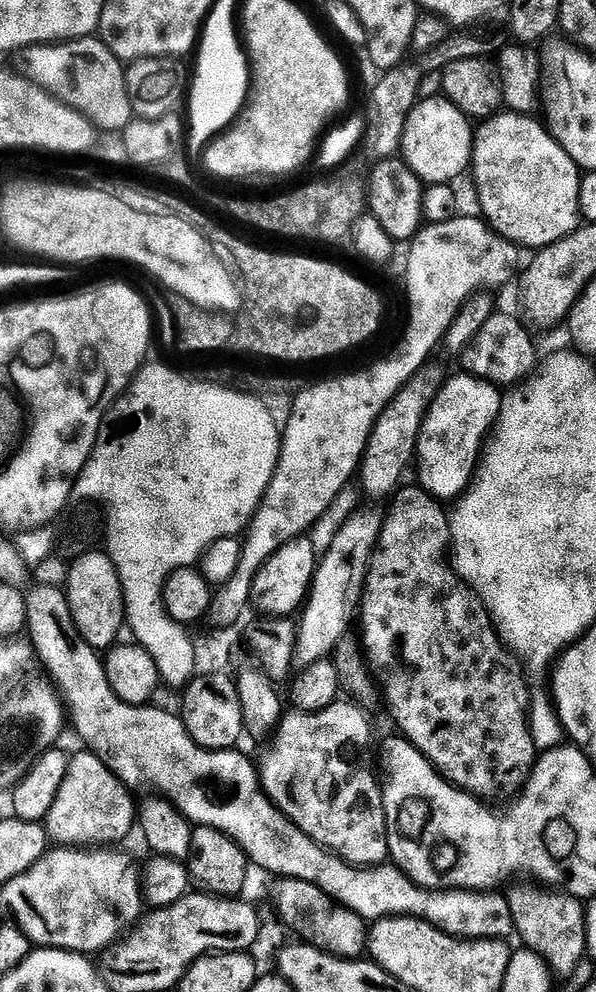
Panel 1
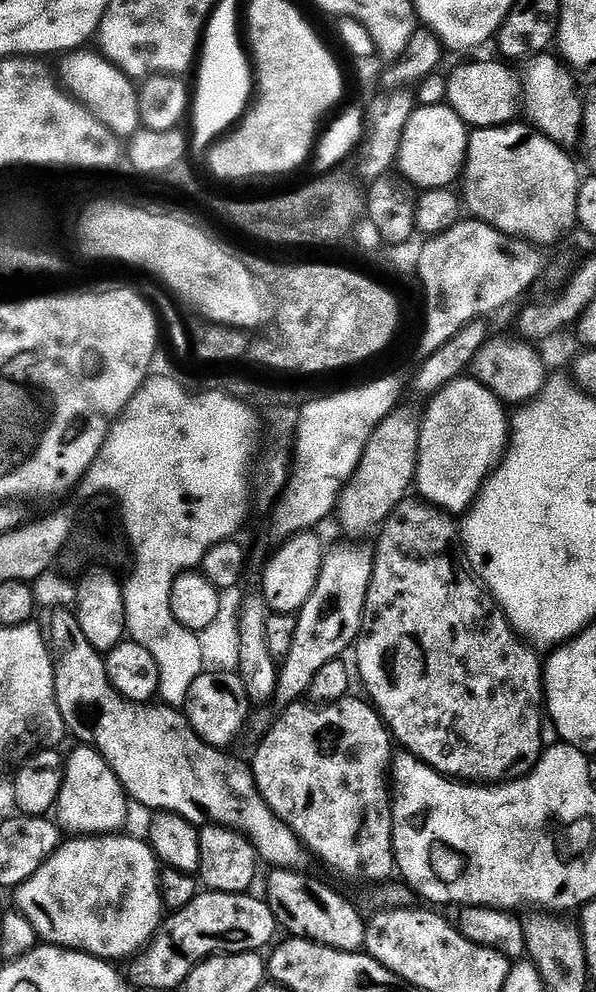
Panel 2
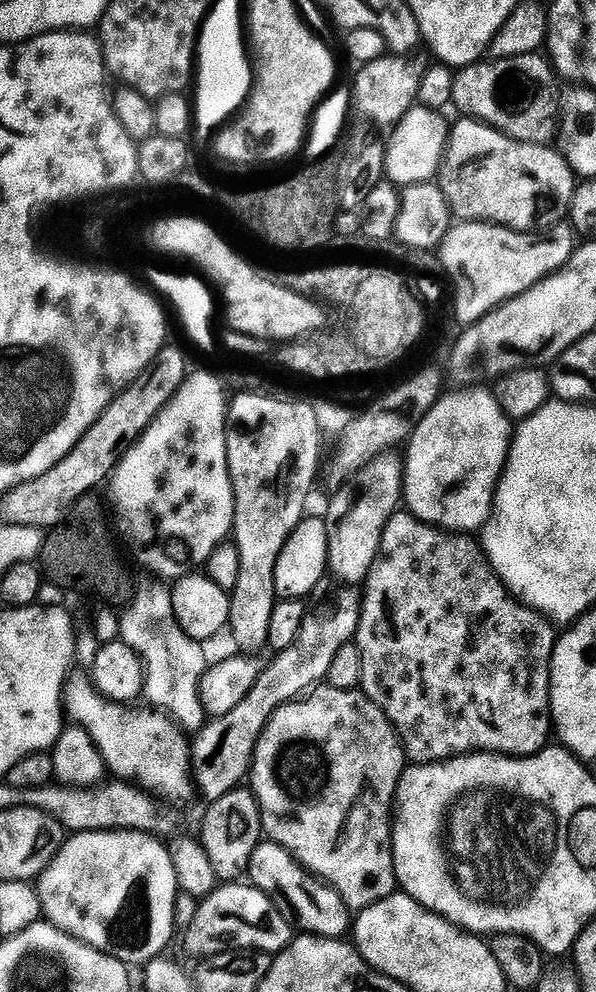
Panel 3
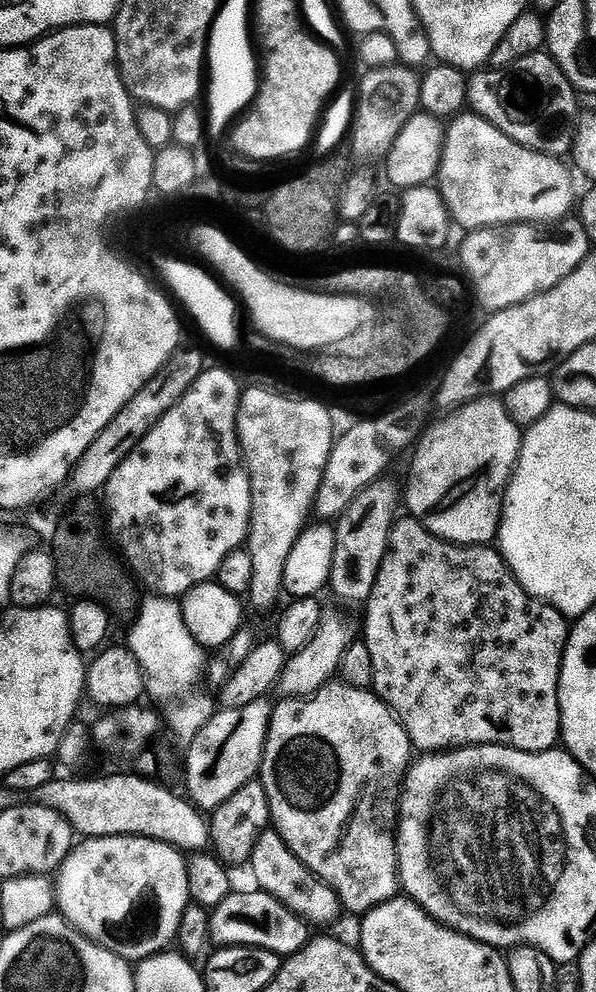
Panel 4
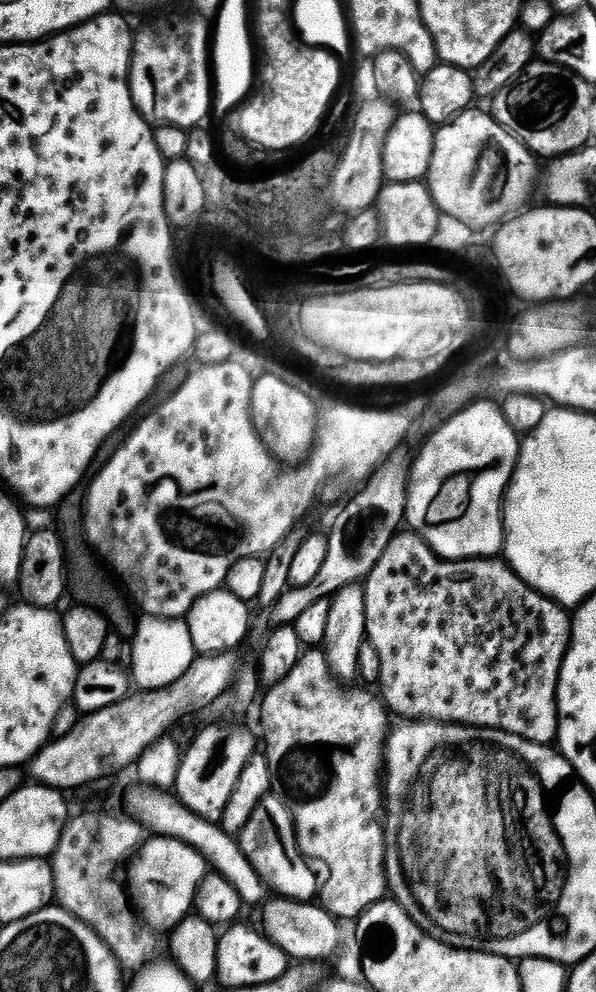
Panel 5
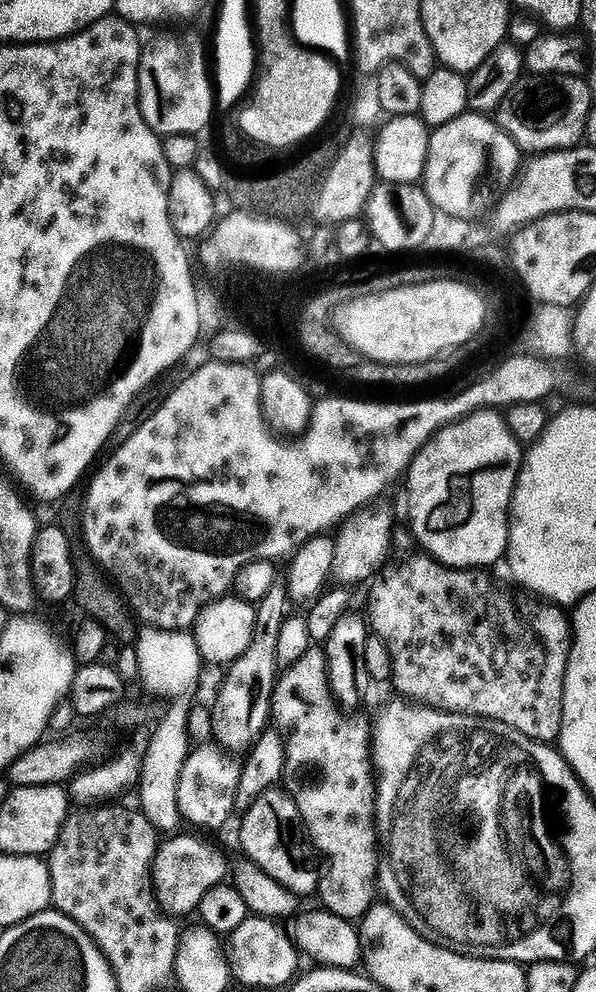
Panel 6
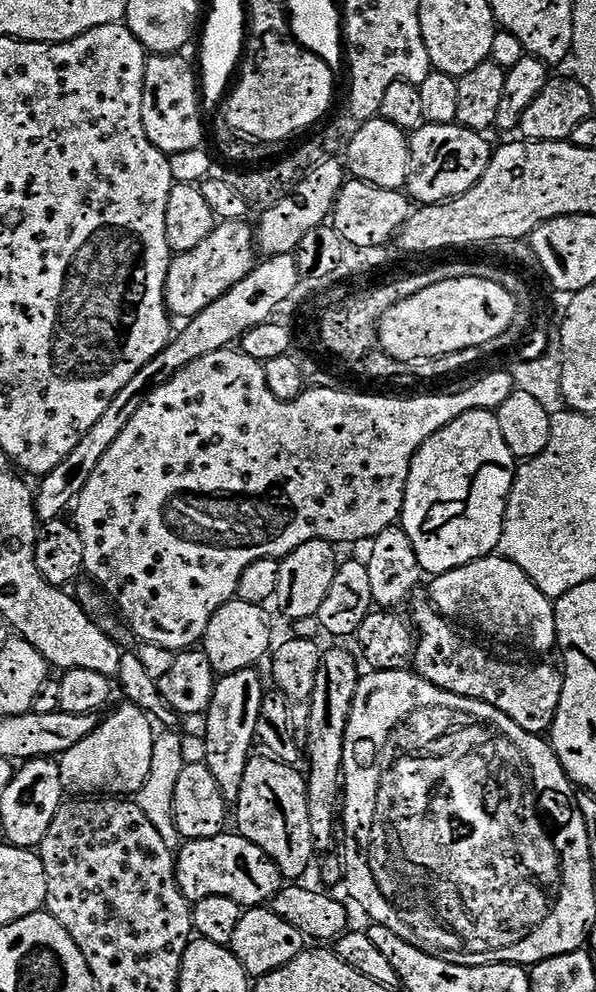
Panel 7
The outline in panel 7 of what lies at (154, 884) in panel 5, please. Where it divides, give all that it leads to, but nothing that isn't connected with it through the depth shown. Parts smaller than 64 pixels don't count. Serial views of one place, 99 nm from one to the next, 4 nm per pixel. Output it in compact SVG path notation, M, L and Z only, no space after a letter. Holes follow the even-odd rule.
M221 834L205 840L187 841L176 856L176 881L190 902L225 896L238 902L241 909L267 905L282 887L278 866L254 842L239 834Z

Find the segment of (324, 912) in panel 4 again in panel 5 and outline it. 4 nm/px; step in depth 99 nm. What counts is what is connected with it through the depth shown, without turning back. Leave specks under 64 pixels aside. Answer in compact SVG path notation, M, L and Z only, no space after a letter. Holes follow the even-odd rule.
M269 794L264 797L245 828L239 832L238 839L250 866L254 866L254 870L264 879L265 885L271 891L272 888L276 891L273 893L277 897L305 902L317 899L322 888L318 876L316 880L317 869L300 851L300 845L296 842L296 827L292 822L292 816L279 796Z

